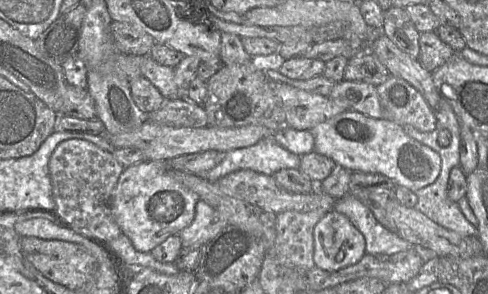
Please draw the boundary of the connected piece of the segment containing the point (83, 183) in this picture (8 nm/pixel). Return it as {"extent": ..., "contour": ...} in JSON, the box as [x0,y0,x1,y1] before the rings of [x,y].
{"extent":[49,139,124,241],"contour":[[[72,139],[58,144],[49,160],[49,173],[55,202],[53,210],[59,216],[60,222],[86,238],[110,241],[121,235],[122,232],[111,214],[110,199],[124,169],[110,152],[91,142]]]}

